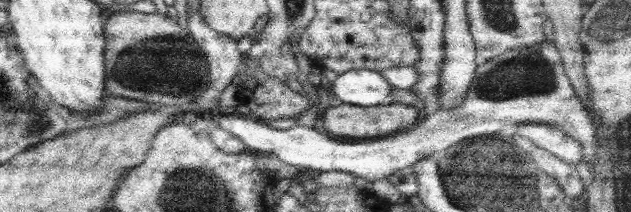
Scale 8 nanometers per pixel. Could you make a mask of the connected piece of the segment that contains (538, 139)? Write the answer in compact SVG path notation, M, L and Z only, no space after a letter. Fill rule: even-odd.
M528 123L516 125L511 131L516 140L529 138L538 148L554 154L568 164L582 163L582 145L559 128Z

